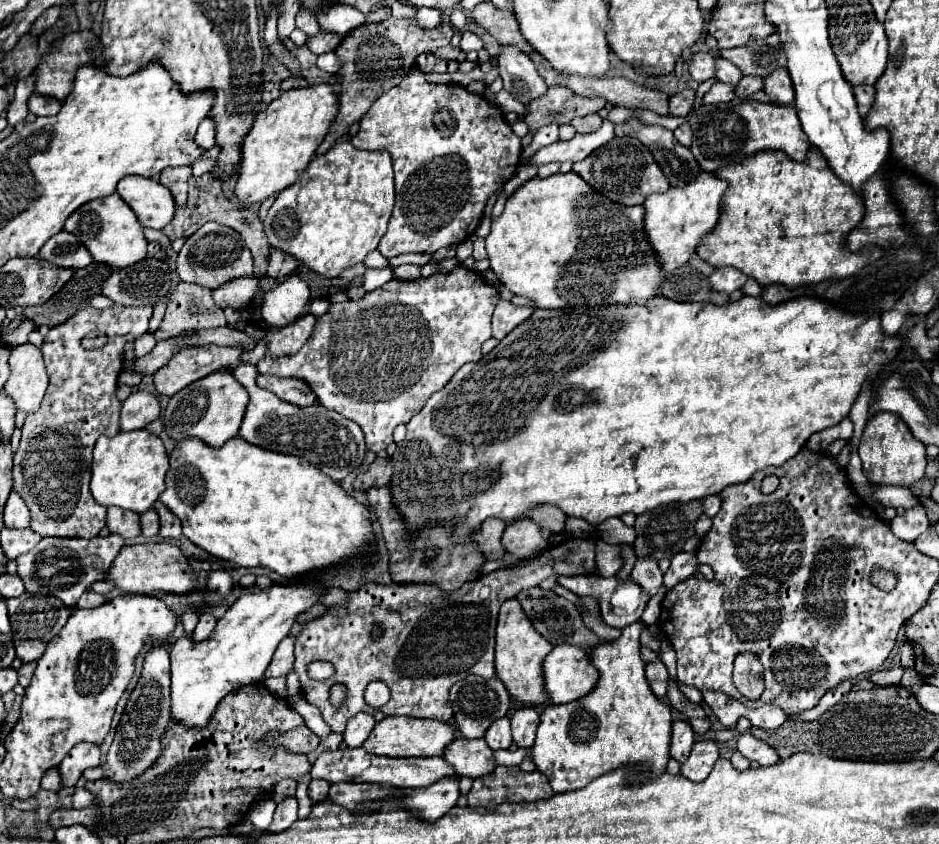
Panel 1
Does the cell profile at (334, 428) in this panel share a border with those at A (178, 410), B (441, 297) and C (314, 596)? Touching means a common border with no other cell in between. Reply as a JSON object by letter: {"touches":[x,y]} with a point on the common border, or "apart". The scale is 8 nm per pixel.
{"A":{"touches":[248,399]},"B":{"touches":[346,418]},"C":"apart"}

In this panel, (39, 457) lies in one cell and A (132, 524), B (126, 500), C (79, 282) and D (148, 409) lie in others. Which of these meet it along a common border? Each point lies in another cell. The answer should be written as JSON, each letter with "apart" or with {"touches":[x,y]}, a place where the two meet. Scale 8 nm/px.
{"A":{"touches":[105,516]},"B":{"touches":[91,469]},"C":{"touches":[70,317]},"D":{"touches":[119,417]}}

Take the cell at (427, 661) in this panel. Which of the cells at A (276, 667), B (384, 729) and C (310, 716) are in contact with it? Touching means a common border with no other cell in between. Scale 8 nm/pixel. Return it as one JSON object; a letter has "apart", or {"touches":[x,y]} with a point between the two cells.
{"A":{"touches":[293,653]},"B":{"touches":[419,717]},"C":{"touches":[318,710]}}

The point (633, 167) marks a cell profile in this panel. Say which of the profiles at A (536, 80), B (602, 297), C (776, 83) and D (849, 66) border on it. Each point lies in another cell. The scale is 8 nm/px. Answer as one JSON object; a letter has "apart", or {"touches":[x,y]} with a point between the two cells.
{"A":"apart","B":{"touches":[603,194]},"C":"apart","D":"apart"}

